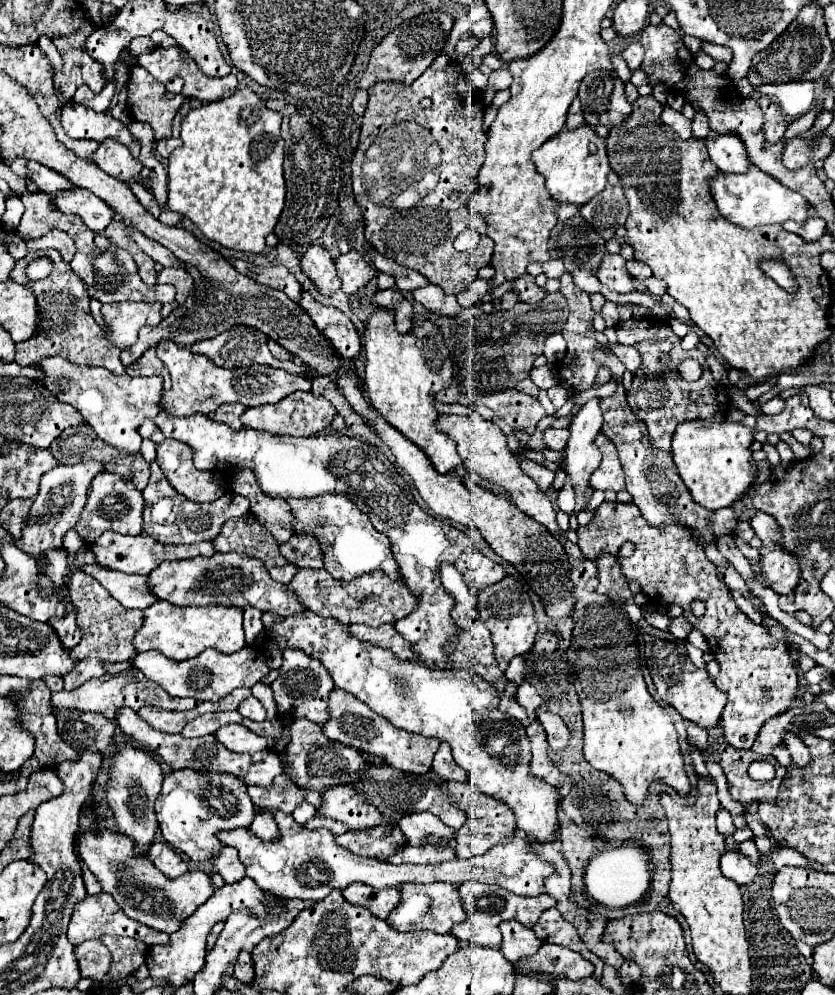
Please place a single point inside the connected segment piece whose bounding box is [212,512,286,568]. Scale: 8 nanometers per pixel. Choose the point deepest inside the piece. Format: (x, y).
(244, 535)

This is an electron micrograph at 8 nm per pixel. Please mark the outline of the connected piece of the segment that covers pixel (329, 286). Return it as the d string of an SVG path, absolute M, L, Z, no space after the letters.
M318 244L308 246L308 250L300 258L300 266L302 266L304 274L316 282L316 286L322 294L330 296L340 288L338 270L326 248L322 248Z

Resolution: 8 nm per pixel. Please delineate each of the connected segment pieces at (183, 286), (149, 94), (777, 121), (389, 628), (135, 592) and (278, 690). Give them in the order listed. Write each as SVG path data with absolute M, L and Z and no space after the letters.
M164 268L158 272L158 282L176 288L176 304L184 304L192 292L192 276L182 268Z
M142 66L130 68L130 82L132 82L132 86L128 86L128 112L134 116L134 120L148 122L154 130L156 140L170 138L172 136L172 120L174 120L182 100L168 100L166 98L166 86L156 82L152 78L152 74L148 74Z
M760 98L757 100L757 105L762 108L764 112L764 136L768 138L768 142L778 142L788 126L786 116L782 113L779 106L770 102L768 99Z
M350 624L348 626L350 634L362 642L370 642L374 646L384 646L388 650L394 652L396 658L400 660L408 660L412 658L412 650L408 646L408 642L404 642L400 638L400 634L396 634L392 624L382 624L382 626L360 626L360 624Z
M82 566L82 570L92 574L110 592L110 596L126 608L146 610L156 600L156 596L150 592L148 576L124 574L120 570L108 570L100 566Z
M284 648L282 650L282 666L280 676L270 684L274 690L274 700L278 706L278 714L286 720L308 718L318 726L328 720L328 694L334 688L334 682L328 670L322 666L320 660L310 658L298 648Z

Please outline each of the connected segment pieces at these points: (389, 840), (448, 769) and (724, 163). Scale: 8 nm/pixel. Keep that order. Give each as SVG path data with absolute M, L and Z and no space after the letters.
M388 824L388 826L374 826L372 830L364 830L364 834L352 834L352 832L340 834L336 836L336 844L348 848L358 856L368 856L386 862L390 856L402 850L406 842L404 842L404 834L400 834L400 828L396 824Z
M444 742L440 744L440 750L434 756L432 770L436 774L440 774L440 778L444 782L446 780L466 780L468 778L468 774L464 774L464 770L460 770L460 766L456 766L456 762L452 758L452 752L450 752L450 746L444 744Z
M710 132L706 136L706 148L720 172L748 172L752 166L744 142L736 134Z

